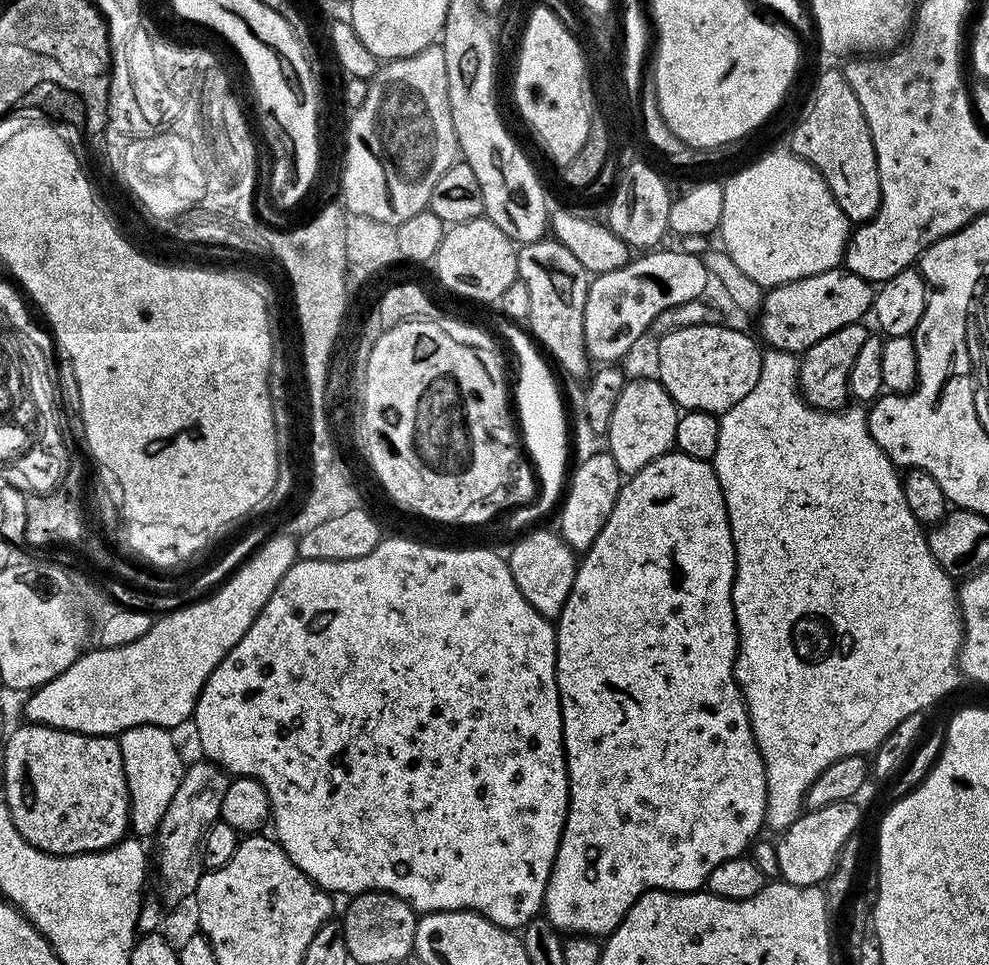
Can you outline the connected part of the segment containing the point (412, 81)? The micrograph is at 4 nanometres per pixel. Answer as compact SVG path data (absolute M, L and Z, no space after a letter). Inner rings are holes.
M435 42L419 53L379 65L375 75L368 80L364 102L349 115L348 120L356 120L356 128L364 132L364 140L372 140L376 148L380 148L380 144L388 148L388 160L384 160L384 164L388 164L388 184L392 184L392 200L396 200L396 212L400 212L405 221L425 211L431 205L434 187L439 179L450 166L457 163L460 156L450 113L443 45Z

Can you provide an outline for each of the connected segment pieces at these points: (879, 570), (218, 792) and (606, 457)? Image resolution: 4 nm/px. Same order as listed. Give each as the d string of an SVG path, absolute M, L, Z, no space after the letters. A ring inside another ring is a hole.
M768 348L762 355L762 370L760 371L760 377L754 386L754 390L750 390L750 394L746 394L746 398L742 398L742 402L738 402L731 410L720 416L718 450L714 454L714 458L710 461L712 467L716 469L716 477L724 495L726 510L728 511L728 521L730 522L730 530L732 531L732 541L734 542L734 550L736 551L736 577L732 583L732 605L734 606L734 614L736 615L736 634L738 637L736 684L740 688L744 705L748 707L750 726L752 727L752 733L756 739L758 750L762 754L762 762L766 770L768 797L766 798L766 814L764 815L764 819L767 827L769 829L772 827L774 830L773 833L776 834L783 832L784 829L791 826L801 816L802 809L804 808L804 796L808 792L810 785L814 782L814 778L818 778L818 774L822 774L822 770L826 770L826 766L830 766L838 758L864 756L865 754L875 753L883 740L892 733L894 726L898 726L898 722L902 722L902 718L910 718L910 714L928 710L931 704L938 703L959 680L962 680L958 661L960 658L960 643L964 640L964 624L960 621L957 585L948 571L942 566L938 566L934 554L930 554L925 529L916 521L914 514L910 514L910 506L906 506L906 494L904 493L901 473L898 471L896 465L892 463L892 459L880 449L878 442L874 442L874 438L870 434L867 411L863 407L860 407L861 409L852 407L845 406L834 412L823 412L821 408L811 408L802 399L798 387L797 357L790 352L783 352L777 348Z
M202 759L185 767L184 776L170 798L154 835L154 860L160 863L160 892L164 895L162 900L165 905L173 906L187 896L195 896L202 871L204 834L211 824L220 820L222 798L226 798L229 779L228 773L211 760Z
M600 450L593 456L586 457L576 469L574 468L571 469L570 479L566 484L564 509L560 512L558 531L573 552L583 554L588 551L594 538L602 534L602 526L606 526L606 518L610 518L610 510L614 510L614 502L620 493L622 474L614 458L606 450Z

